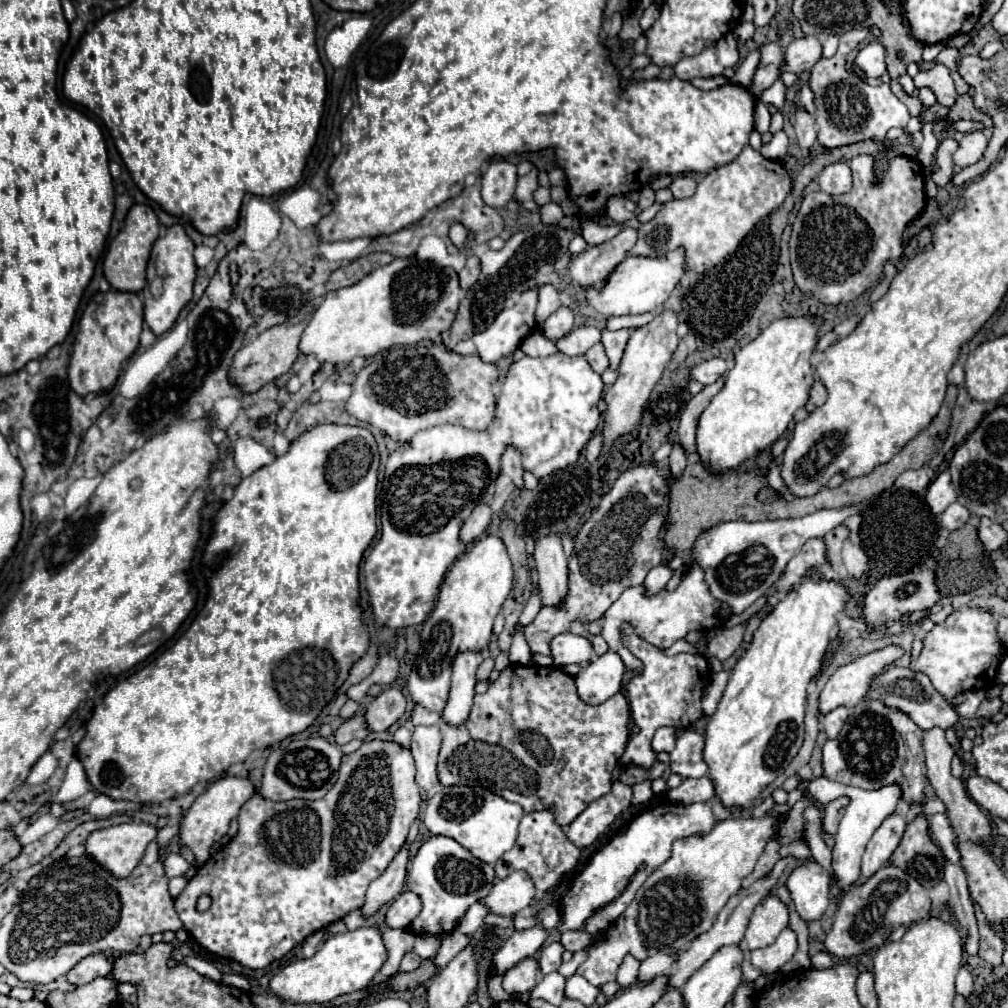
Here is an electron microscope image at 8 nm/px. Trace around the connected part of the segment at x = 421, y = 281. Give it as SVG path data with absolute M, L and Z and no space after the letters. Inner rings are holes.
M396 258L386 266L376 268L366 274L360 282L328 292L324 302L314 312L310 324L306 326L300 342L302 354L316 354L320 362L348 364L356 356L374 356L392 346L416 346L420 340L434 340L442 332L452 328L452 322L460 304L460 282L458 272L448 266L438 266L434 262L422 262L416 258Z

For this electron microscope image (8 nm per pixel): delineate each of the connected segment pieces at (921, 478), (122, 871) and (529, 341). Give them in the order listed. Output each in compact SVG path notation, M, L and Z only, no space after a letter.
M924 468L920 470L908 470L904 474L900 474L900 478L896 480L896 488L904 488L904 490L910 490L910 492L922 492L926 490L930 484L930 478L926 474Z
M126 822L96 830L88 836L86 852L116 878L126 878L142 860L146 846L156 840L158 828L146 822Z
M534 330L534 334L530 334L522 344L520 344L520 350L526 354L526 356L550 356L550 354L556 354L558 348L548 340L544 338L538 330Z

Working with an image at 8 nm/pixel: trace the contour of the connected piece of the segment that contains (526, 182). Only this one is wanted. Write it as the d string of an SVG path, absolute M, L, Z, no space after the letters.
M532 168L524 178L518 180L518 186L516 186L516 192L514 192L514 198L518 200L518 204L524 208L524 210L530 210L530 212L538 212L538 204L534 202L534 190L538 188L538 170Z

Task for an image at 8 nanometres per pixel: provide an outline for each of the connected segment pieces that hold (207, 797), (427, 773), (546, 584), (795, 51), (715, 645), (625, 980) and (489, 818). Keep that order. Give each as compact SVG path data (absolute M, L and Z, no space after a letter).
M224 776L216 780L202 796L198 796L196 802L190 806L190 810L186 810L182 828L180 828L180 842L186 844L194 852L198 866L202 866L210 858L210 846L214 842L220 842L220 838L228 832L230 822L238 816L242 804L250 800L254 794L256 794L254 784L248 778Z
M418 726L412 736L412 756L416 760L416 784L430 792L434 786L440 784L436 764L438 752L442 744L442 734L438 726Z
M542 538L542 542L536 542L534 550L534 562L536 562L536 578L538 578L538 590L542 598L542 606L562 608L568 596L568 560L562 552L560 538Z
M804 36L800 40L792 40L784 52L784 70L802 74L810 70L822 58L822 44L818 36Z
M746 620L734 628L722 628L710 642L708 642L708 656L714 656L718 660L726 660L734 654L734 650L742 644L742 636L746 630Z
M626 958L618 970L618 976L616 976L616 982L622 986L622 988L628 988L632 986L636 980L638 980L638 968L640 964L634 960L634 958Z
M440 786L428 800L424 810L424 824L432 836L448 836L470 850L478 860L494 864L508 852L518 834L518 822L524 816L522 806L504 800L500 794L482 786Z

